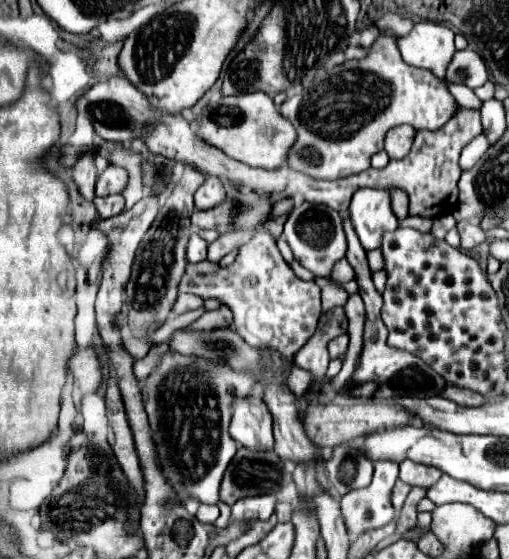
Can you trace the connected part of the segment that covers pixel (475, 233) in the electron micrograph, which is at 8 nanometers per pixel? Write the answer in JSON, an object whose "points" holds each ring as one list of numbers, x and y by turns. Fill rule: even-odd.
{"points":[[463,220,457,224,457,232,461,236,461,248,465,248,465,250,471,250,471,248,479,246,481,242,485,242,485,234,477,222]]}

